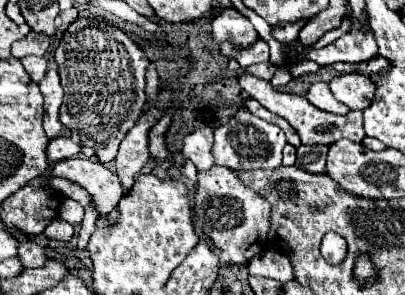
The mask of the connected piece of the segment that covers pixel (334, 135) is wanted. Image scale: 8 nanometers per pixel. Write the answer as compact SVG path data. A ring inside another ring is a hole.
M244 74L238 78L240 86L252 96L256 98L264 108L268 108L270 112L276 112L278 116L286 118L290 122L290 126L298 132L302 144L334 144L338 142L340 138L348 138L352 142L362 142L364 140L364 126L362 126L362 110L354 110L354 112L348 112L346 116L334 116L330 112L322 112L318 110L316 106L312 106L304 96L298 96L298 94L290 94L290 92L280 92L276 90L270 82L266 80L260 80L256 76L250 76L250 74Z

